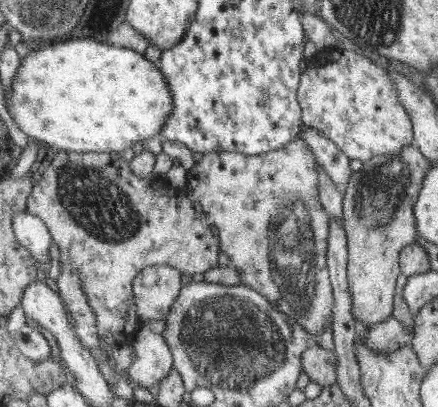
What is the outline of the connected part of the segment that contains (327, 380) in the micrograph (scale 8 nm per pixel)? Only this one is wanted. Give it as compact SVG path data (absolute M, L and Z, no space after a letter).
M319 345L313 346L304 353L304 364L304 372L307 372L312 380L322 387L337 382L339 359L335 353L324 350Z

